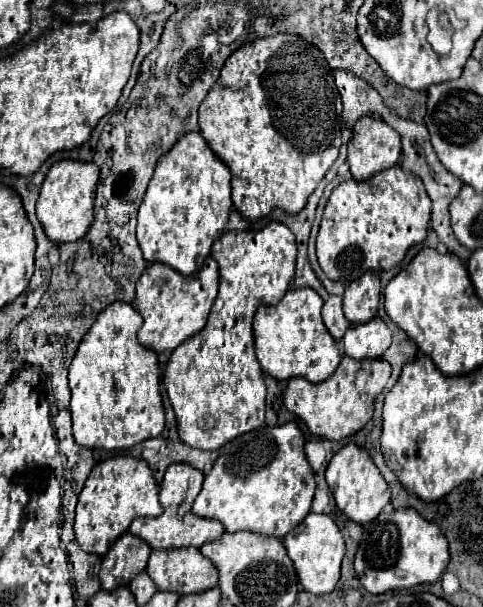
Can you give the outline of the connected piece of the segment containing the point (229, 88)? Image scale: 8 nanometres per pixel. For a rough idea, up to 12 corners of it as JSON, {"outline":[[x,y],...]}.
{"outline":[[282,33],[226,59],[198,109],[258,221],[338,157],[324,53]]}

